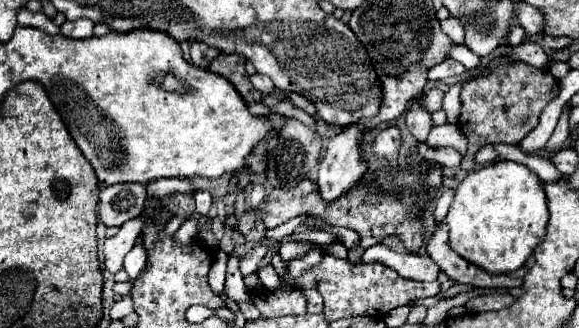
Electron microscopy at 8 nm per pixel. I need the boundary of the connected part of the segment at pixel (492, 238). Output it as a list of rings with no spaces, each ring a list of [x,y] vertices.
[[[500,160],[470,172],[456,188],[446,216],[452,250],[492,274],[516,272],[544,240],[546,222],[548,208],[540,178],[512,160]]]

